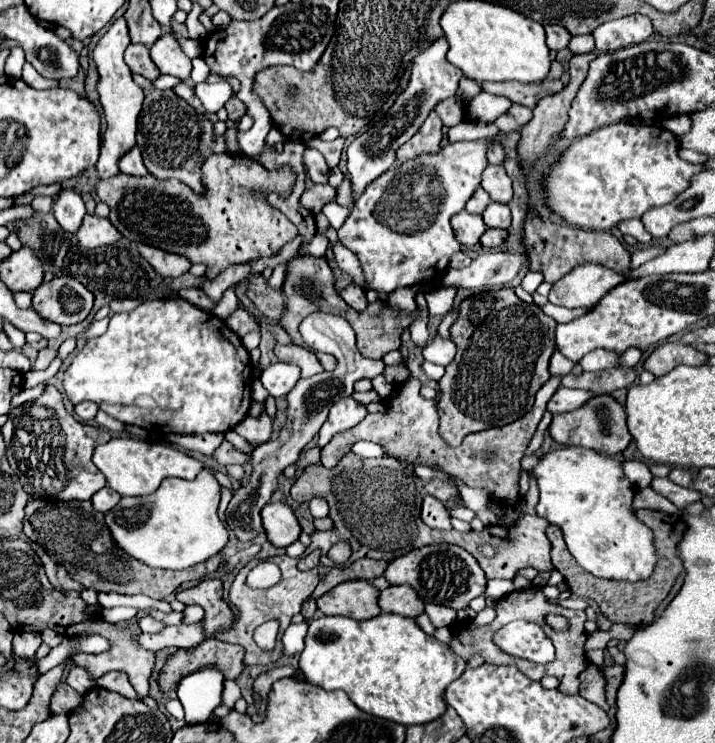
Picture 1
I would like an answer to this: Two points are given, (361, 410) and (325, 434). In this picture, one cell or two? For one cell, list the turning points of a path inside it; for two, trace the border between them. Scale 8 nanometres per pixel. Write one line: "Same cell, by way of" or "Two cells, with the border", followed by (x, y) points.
Same cell, by way of (343, 425)

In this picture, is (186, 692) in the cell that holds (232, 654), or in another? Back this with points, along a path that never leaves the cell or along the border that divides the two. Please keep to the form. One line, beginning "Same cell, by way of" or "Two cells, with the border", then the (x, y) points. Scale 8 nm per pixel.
Two cells, with the border (176, 685), (185, 675), (194, 673), (195, 671), (200, 671), (201, 669), (206, 669), (207, 667), (218, 669), (223, 674), (224, 679)

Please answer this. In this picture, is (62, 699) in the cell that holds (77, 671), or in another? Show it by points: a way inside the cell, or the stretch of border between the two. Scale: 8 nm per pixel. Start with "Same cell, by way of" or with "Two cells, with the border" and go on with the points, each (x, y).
Two cells, with the border (66, 681), (66, 683), (70, 685), (72, 689), (75, 689), (77, 693), (84, 694)

